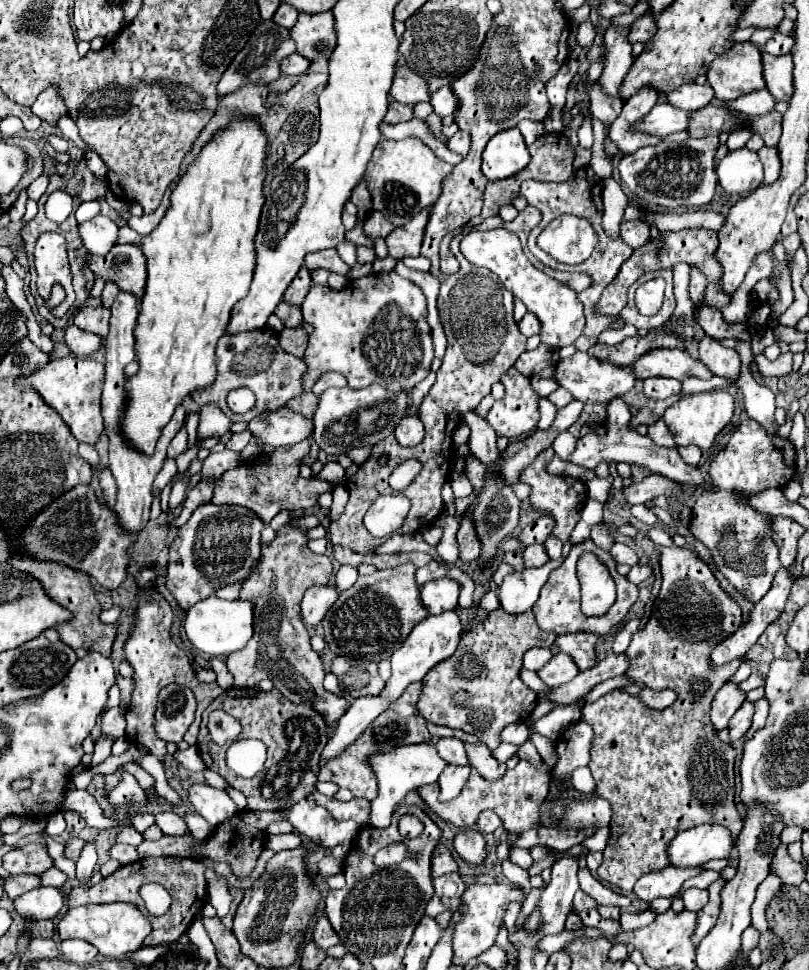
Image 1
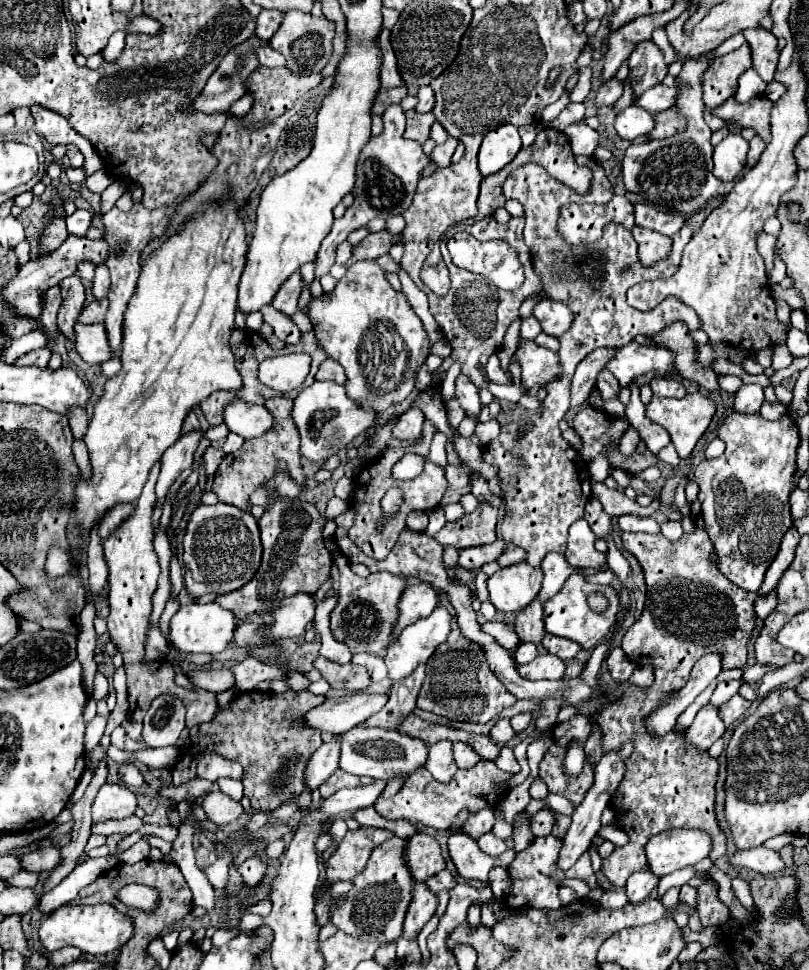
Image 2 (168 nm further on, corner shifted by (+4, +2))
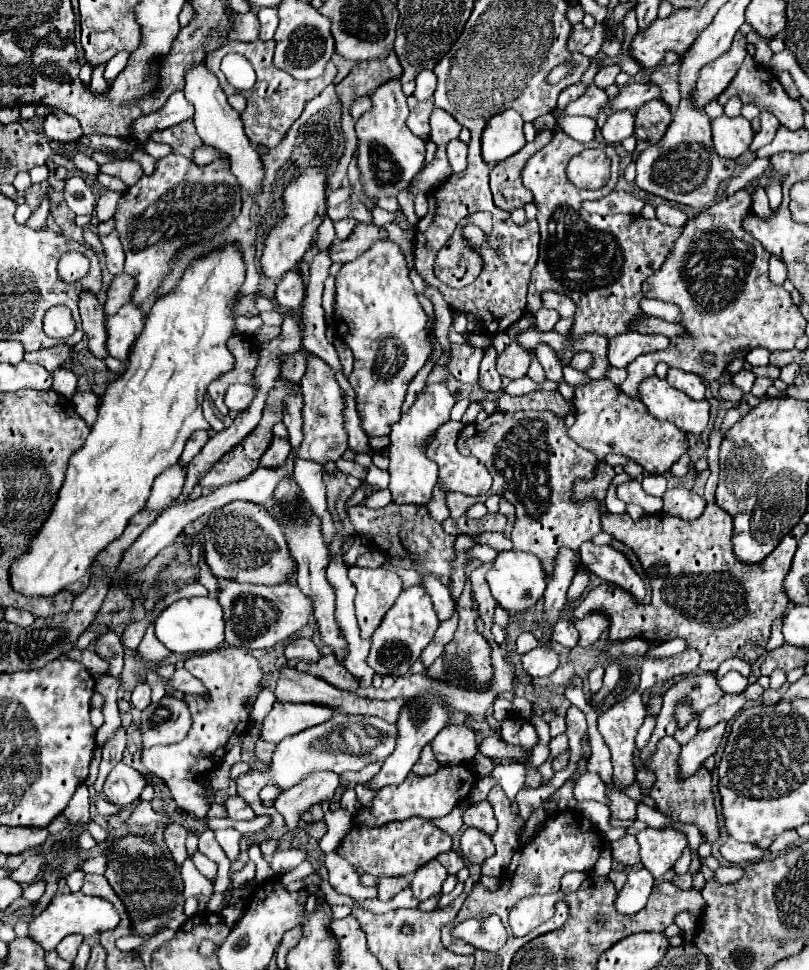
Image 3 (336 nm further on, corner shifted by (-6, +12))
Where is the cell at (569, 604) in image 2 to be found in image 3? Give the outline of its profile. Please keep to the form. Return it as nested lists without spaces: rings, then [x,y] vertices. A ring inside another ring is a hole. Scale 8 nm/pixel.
[[[590,614],[590,616],[582,618],[582,620],[574,620],[574,626],[576,626],[578,634],[580,634],[578,646],[594,644],[600,638],[600,634],[608,628],[606,622],[608,622],[608,618],[600,616],[600,614]]]

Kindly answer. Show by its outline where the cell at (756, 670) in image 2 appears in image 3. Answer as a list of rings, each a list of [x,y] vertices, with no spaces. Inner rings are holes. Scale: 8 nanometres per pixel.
[[[730,671],[722,678],[717,679],[724,693],[741,693],[748,686],[748,678],[736,671]]]

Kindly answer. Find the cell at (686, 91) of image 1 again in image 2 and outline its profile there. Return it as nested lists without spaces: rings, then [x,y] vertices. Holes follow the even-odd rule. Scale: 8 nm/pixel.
[[[658,84],[650,90],[646,90],[634,104],[646,108],[652,114],[658,114],[662,110],[668,110],[672,106],[676,106],[676,88],[670,88],[666,84]]]

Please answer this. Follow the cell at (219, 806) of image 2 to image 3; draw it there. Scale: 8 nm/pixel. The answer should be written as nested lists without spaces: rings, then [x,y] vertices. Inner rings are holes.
[[[240,796],[228,798],[226,800],[226,810],[228,810],[228,816],[234,818],[234,820],[254,820],[256,818],[254,810]]]

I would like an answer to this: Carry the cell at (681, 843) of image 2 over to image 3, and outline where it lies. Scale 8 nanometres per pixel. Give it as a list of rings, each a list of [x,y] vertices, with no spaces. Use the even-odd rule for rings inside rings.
[[[646,828],[636,836],[640,844],[640,862],[658,880],[668,872],[688,846],[688,838],[674,828],[654,830]]]

